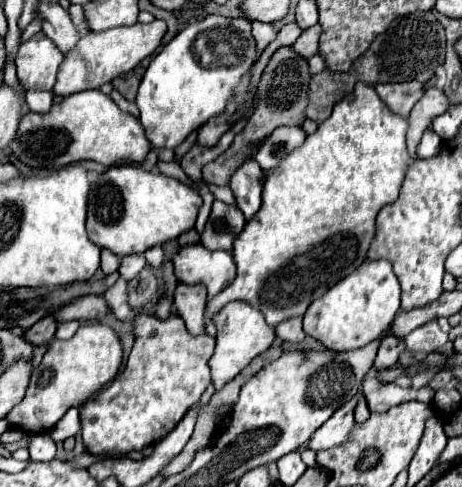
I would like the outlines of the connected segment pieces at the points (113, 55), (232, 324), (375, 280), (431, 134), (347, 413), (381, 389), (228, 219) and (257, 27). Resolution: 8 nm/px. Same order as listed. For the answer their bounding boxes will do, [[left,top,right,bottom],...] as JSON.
[[54,20,166,96],[210,302,276,390],[304,260,400,350],[418,130,442,158],[306,396,360,452],[362,376,434,412],[200,200,246,252],[252,22,276,52]]

